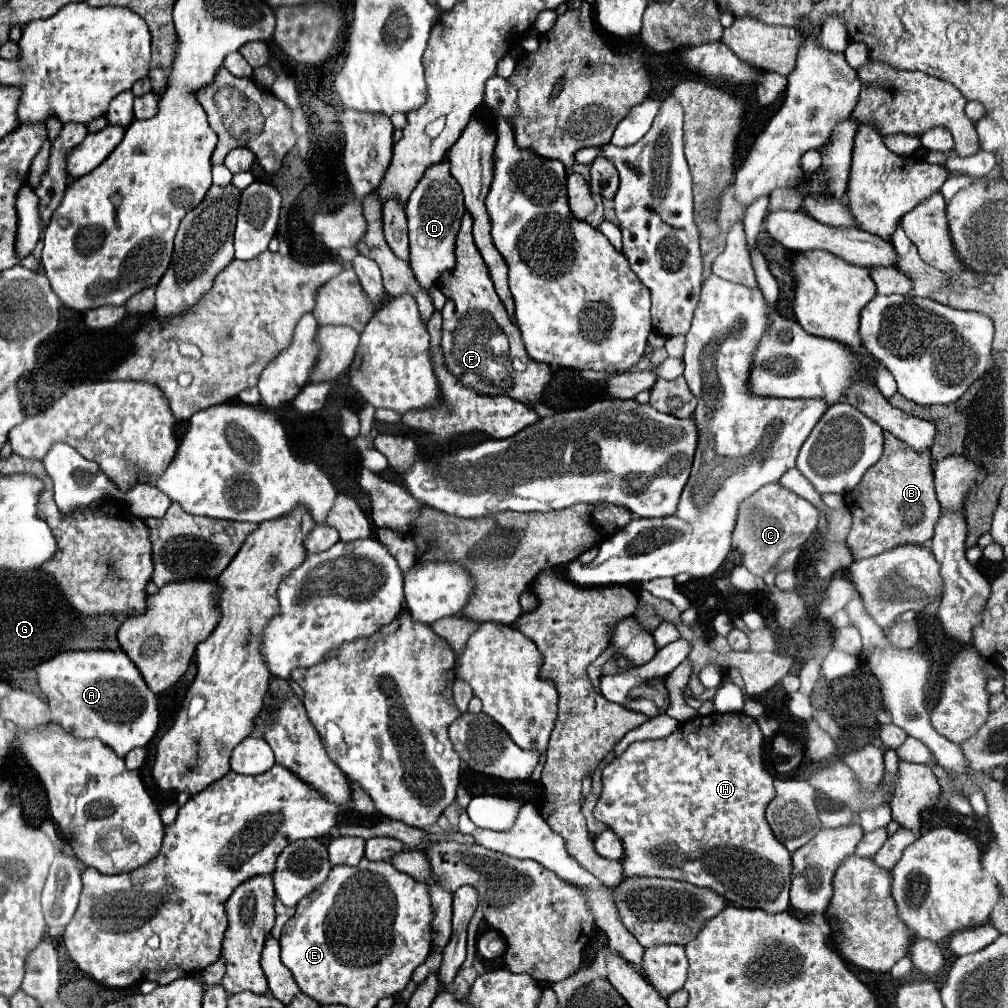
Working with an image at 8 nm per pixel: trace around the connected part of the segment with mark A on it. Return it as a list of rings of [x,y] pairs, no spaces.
[[[87,649],[87,651],[61,651],[55,657],[39,663],[35,667],[37,681],[43,695],[51,707],[51,721],[63,727],[77,739],[101,739],[107,747],[111,747],[119,757],[125,757],[133,747],[145,747],[157,731],[159,711],[157,697],[147,689],[143,677],[137,673],[139,669],[131,663],[131,659],[121,651],[111,649]]]

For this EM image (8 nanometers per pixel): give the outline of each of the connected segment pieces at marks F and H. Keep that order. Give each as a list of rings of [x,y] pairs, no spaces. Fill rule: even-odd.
[[[465,211],[461,219],[461,229],[455,241],[455,267],[441,275],[443,279],[449,279],[449,281],[437,281],[439,291],[455,303],[455,307],[441,309],[441,315],[443,315],[441,347],[443,347],[447,369],[451,369],[455,377],[459,377],[465,385],[471,385],[473,389],[477,389],[477,393],[481,395],[507,395],[523,403],[537,403],[541,399],[545,385],[551,379],[551,369],[549,365],[537,363],[527,355],[519,329],[509,321],[503,309],[503,303],[499,301],[491,285],[491,279],[487,277],[487,267],[483,265],[483,259],[479,257],[479,251],[475,249],[475,241],[471,237],[471,225],[473,225],[473,219]],[[499,335],[503,335],[509,343],[507,355],[499,353],[493,347],[495,337]],[[515,359],[523,361],[523,373],[519,365],[515,365]]]
[[[711,713],[711,715],[697,715],[695,719],[689,719],[685,723],[679,723],[677,731],[673,731],[665,739],[655,739],[655,741],[641,741],[633,743],[627,747],[627,751],[613,759],[605,769],[603,769],[603,791],[601,797],[595,805],[595,819],[605,823],[623,843],[623,879],[629,877],[661,877],[661,879],[681,879],[687,883],[693,883],[697,887],[709,887],[715,889],[719,895],[727,897],[733,905],[739,907],[757,907],[757,909],[767,909],[771,913],[785,911],[789,907],[789,885],[791,885],[791,855],[789,851],[775,839],[767,819],[765,819],[765,809],[767,805],[775,799],[774,777],[765,769],[763,763],[763,733],[759,731],[759,725],[753,717],[745,713]]]

